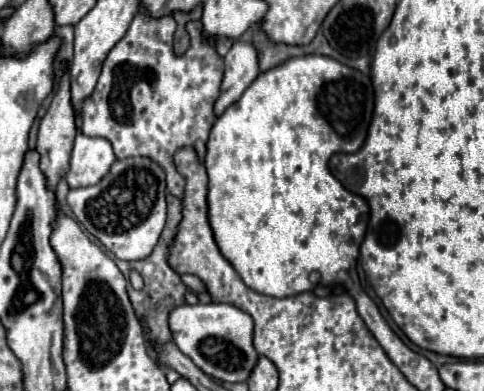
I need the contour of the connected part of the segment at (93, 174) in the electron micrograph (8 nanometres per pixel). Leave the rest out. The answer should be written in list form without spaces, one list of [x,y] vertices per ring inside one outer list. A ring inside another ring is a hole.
[[[76,134],[70,172],[66,176],[70,188],[98,184],[116,162],[112,144],[106,138]]]

